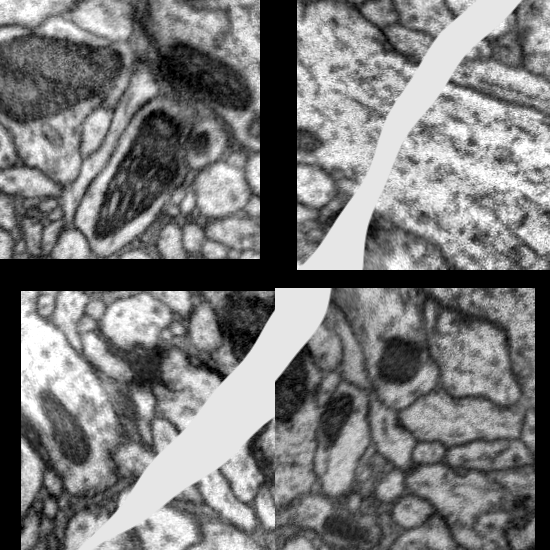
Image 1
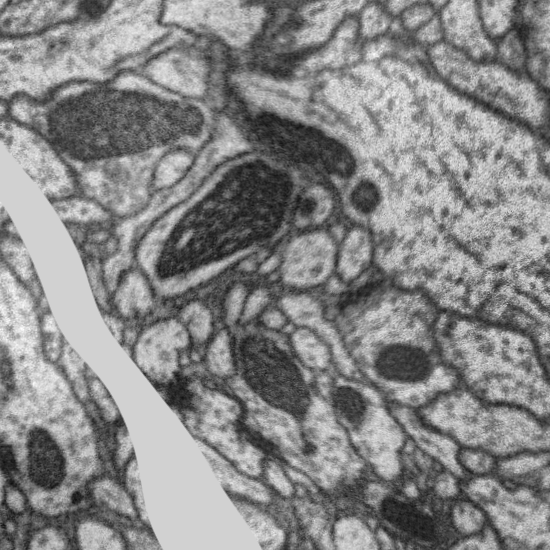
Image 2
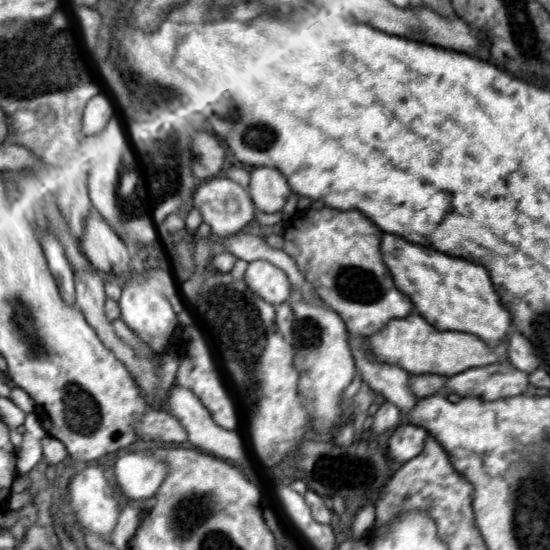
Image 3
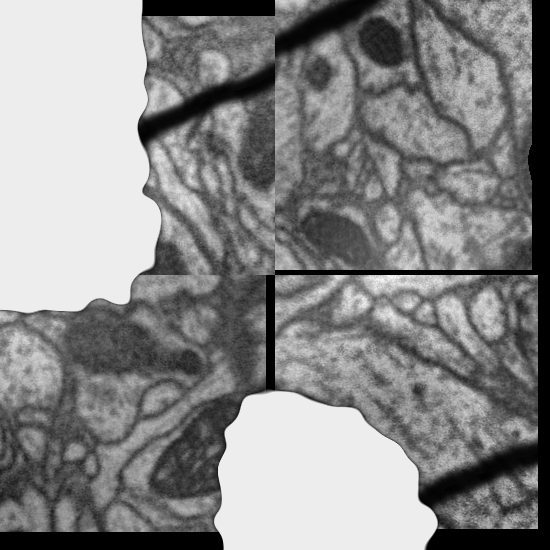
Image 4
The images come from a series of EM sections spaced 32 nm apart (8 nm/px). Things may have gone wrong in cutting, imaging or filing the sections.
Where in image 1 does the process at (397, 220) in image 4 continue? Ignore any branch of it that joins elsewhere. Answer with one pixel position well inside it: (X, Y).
(410, 512)

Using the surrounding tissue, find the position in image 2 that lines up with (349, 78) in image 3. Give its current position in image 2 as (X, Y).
(427, 143)

